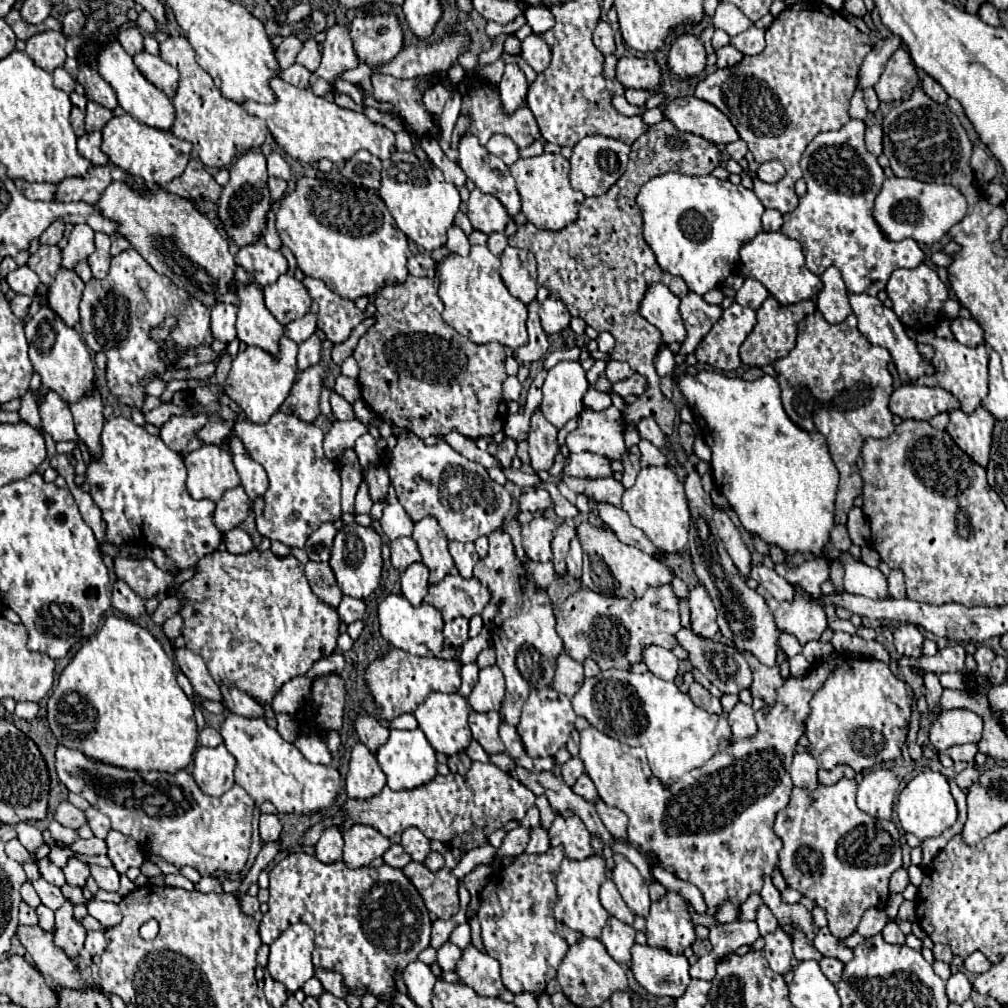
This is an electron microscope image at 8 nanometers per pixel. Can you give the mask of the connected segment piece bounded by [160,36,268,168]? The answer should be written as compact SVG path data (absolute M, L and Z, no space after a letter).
M168 36L160 44L160 56L180 72L178 92L172 100L176 108L172 134L180 140L188 140L192 144L194 154L204 162L204 166L226 168L238 154L244 154L252 148L260 148L264 144L268 134L266 122L248 114L240 104L222 98L210 74L194 60L194 50L184 36Z

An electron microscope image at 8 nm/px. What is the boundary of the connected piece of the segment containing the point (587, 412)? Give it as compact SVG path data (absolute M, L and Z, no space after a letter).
M584 406L584 410L578 416L578 426L572 432L568 432L568 436L566 436L566 444L568 444L570 452L594 452L594 454L600 454L600 456L608 456L610 460L624 460L626 466L624 466L622 484L626 488L630 488L634 484L636 474L640 470L640 458L638 458L638 454L630 454L626 450L626 444L624 444L624 418L622 418L622 412L616 406L604 408L600 412Z

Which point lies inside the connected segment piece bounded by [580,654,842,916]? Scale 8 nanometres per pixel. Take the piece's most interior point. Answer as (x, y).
(726, 855)

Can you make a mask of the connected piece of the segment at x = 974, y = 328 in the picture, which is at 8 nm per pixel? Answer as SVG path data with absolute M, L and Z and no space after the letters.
M966 318L952 320L952 334L964 346L982 346L982 344L986 344L984 330L972 318L970 320L966 320Z

